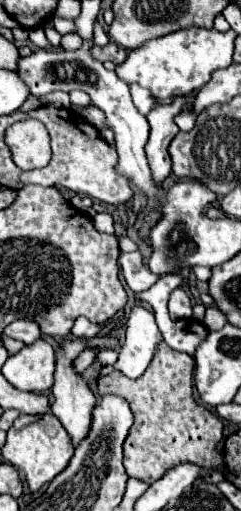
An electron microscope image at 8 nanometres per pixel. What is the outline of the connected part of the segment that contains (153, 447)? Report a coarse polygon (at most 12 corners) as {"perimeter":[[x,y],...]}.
{"perimeter":[[162,343],[124,397],[130,477],[152,485],[186,461],[222,471],[224,425],[194,399],[194,357]]}

